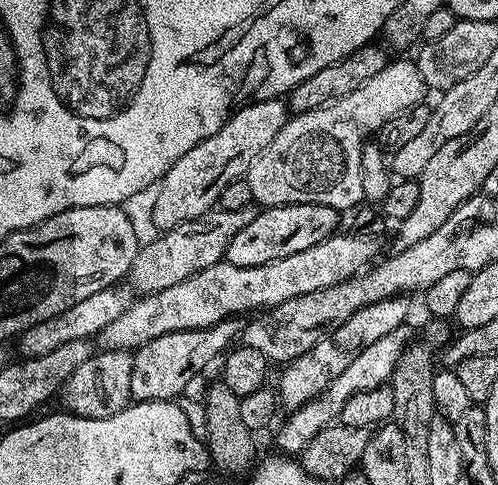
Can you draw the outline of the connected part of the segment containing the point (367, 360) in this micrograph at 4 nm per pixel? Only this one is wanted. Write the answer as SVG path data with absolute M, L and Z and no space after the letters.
M406 327L397 329L384 335L384 339L376 339L376 343L372 343L372 347L364 347L364 351L360 351L360 355L356 355L356 359L352 359L352 363L348 363L347 369L342 374L336 375L336 379L332 379L332 383L328 383L328 387L323 393L316 395L316 399L312 399L301 408L293 410L289 414L290 418L278 429L278 445L282 448L279 450L286 455L301 455L308 447L308 443L312 443L312 439L316 439L320 430L335 424L341 418L344 403L349 397L389 382L400 355L407 345L411 344L412 337L408 330L409 328Z

